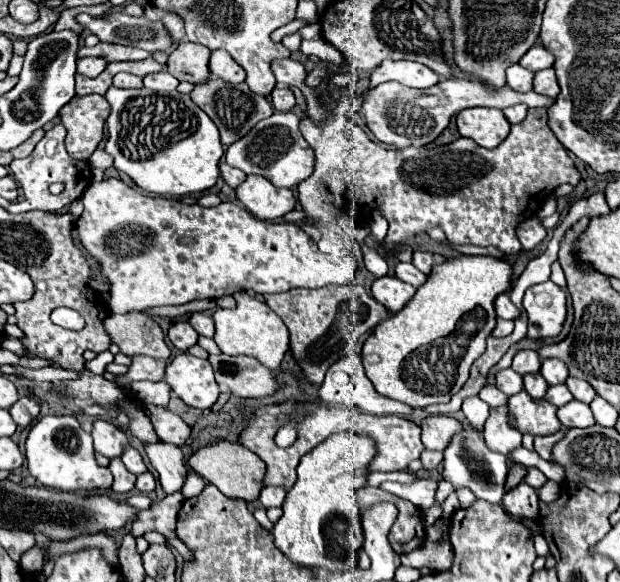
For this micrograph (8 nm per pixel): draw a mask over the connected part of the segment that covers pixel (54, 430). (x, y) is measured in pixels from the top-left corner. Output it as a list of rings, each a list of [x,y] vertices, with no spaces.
[[[43,416],[29,430],[25,440],[25,458],[29,474],[45,488],[61,492],[79,492],[79,490],[107,490],[111,488],[113,474],[109,468],[101,468],[95,462],[93,440],[87,434],[75,416]]]

